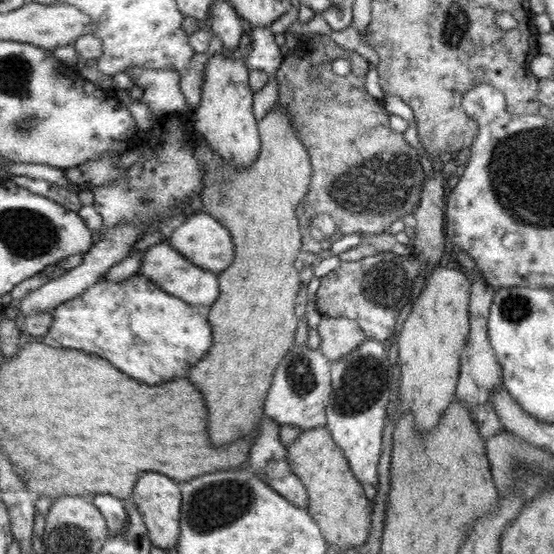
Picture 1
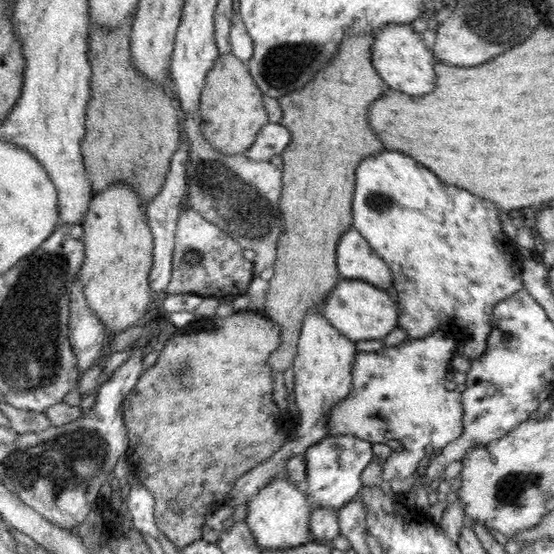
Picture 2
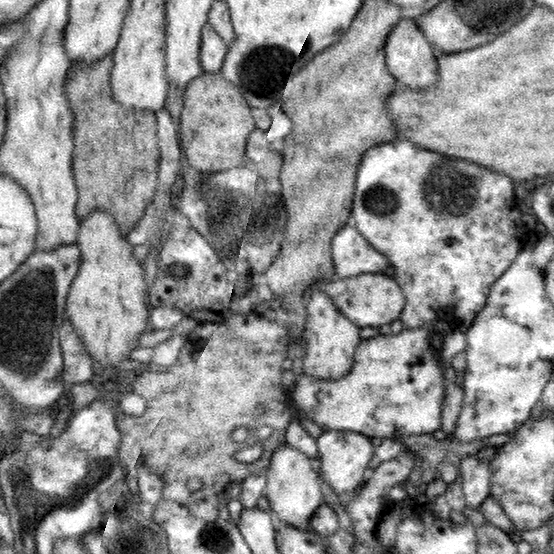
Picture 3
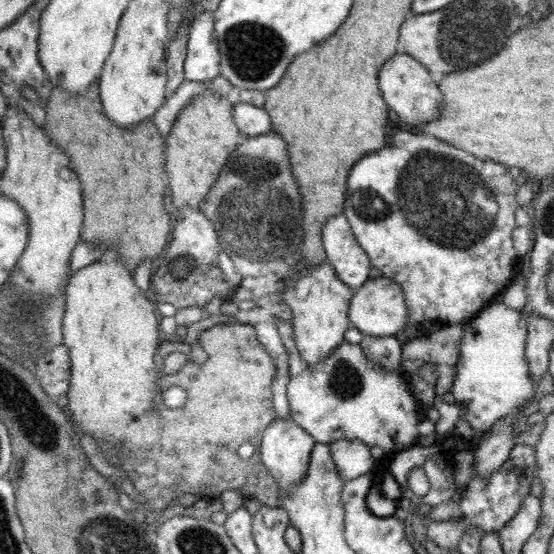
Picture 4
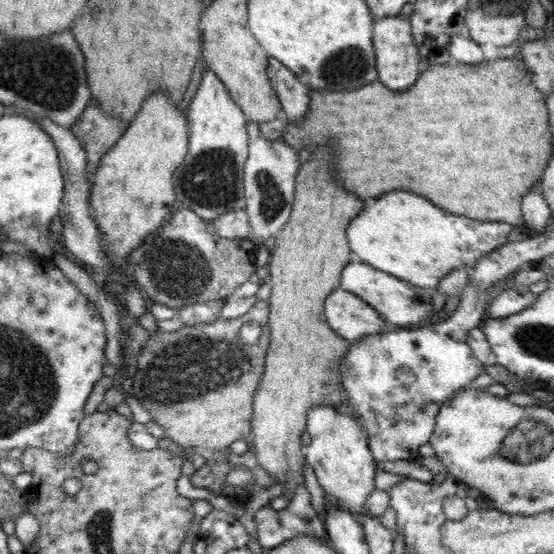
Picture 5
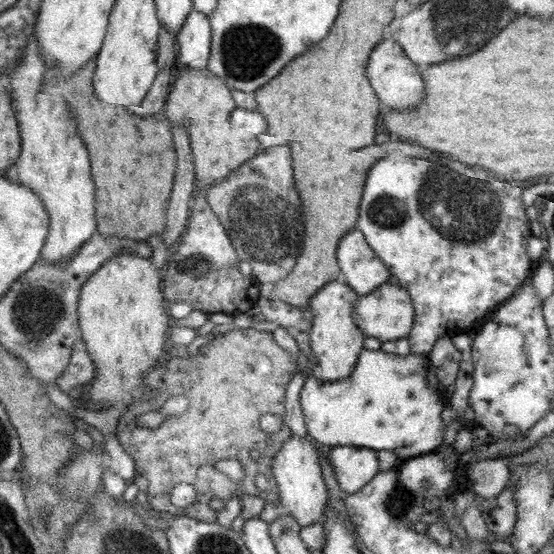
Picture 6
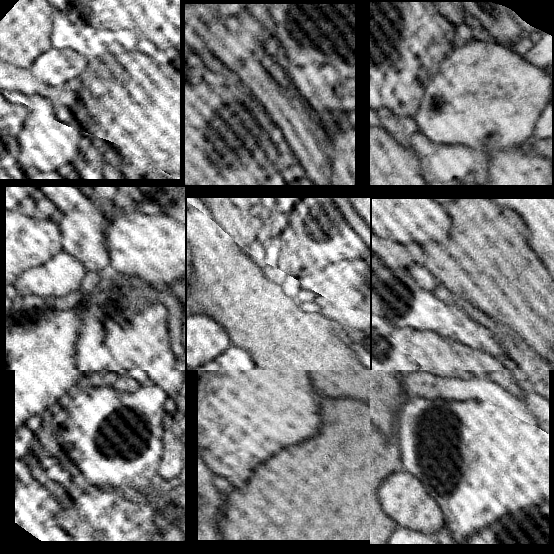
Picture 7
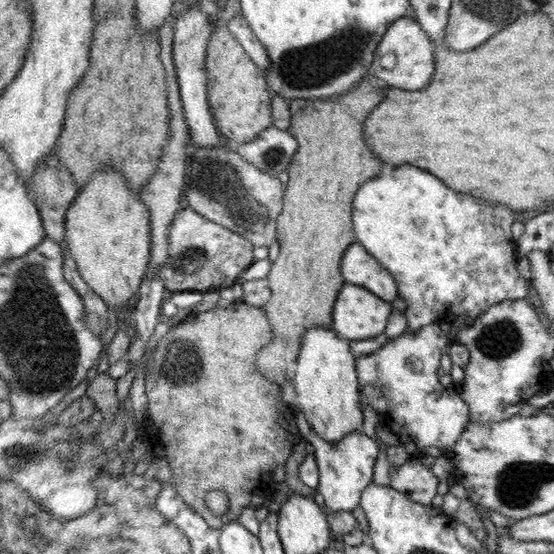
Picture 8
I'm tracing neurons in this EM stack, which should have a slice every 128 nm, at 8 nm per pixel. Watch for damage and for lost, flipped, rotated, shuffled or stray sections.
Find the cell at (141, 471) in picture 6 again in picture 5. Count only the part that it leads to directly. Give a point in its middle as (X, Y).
(202, 385)

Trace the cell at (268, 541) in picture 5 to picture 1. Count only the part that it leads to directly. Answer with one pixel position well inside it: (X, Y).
(266, 56)

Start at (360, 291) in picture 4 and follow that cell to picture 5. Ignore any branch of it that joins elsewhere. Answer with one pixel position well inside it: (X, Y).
(349, 318)

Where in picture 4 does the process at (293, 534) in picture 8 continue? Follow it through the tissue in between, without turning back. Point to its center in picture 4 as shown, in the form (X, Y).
(286, 450)

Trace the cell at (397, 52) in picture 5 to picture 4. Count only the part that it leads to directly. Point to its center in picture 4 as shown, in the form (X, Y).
(407, 87)

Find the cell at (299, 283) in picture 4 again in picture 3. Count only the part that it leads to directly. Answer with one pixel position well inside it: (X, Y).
(331, 341)

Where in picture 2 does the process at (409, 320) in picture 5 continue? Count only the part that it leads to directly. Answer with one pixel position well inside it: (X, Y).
(355, 259)

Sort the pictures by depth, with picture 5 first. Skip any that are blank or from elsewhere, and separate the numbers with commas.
5, 1, 7, 8, 2, 3, 6, 4

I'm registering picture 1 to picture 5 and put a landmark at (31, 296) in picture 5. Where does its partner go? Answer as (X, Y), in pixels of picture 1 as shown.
(518, 248)

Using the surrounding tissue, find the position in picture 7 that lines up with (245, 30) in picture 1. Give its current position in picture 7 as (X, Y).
(55, 168)

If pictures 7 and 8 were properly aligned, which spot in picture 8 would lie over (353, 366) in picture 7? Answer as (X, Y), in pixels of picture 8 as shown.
(305, 174)

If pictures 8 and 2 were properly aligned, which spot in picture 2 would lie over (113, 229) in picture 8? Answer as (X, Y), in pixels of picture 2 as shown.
(129, 225)

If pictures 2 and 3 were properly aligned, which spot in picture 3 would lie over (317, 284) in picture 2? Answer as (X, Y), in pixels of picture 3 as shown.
(319, 283)

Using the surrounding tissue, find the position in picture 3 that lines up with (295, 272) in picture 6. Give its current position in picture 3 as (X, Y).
(287, 258)

